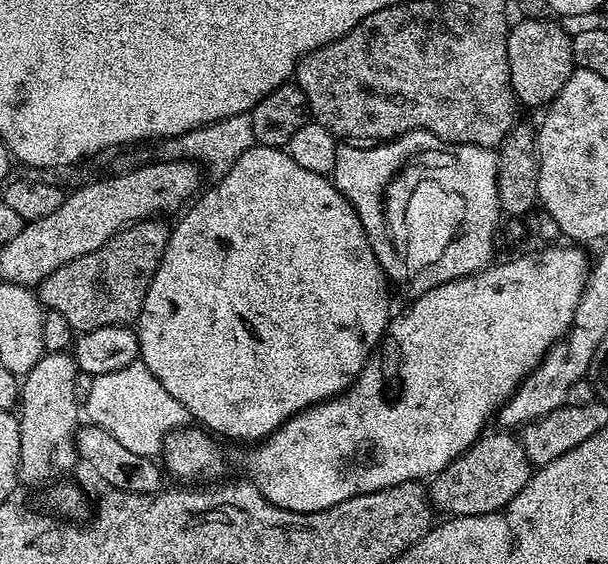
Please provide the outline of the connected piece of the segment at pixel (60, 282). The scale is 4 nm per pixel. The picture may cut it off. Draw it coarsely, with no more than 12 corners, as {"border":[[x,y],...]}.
{"border":[[136,221],[37,286],[76,331],[137,322],[170,238]]}

